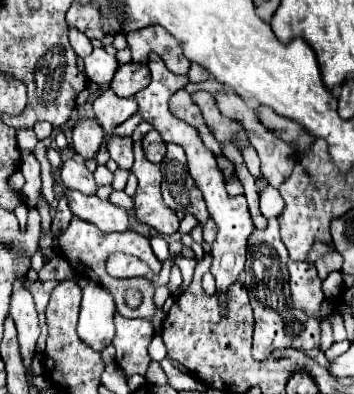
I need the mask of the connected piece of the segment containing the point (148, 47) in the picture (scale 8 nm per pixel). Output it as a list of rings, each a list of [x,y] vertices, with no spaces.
[[[160,25],[144,27],[140,31],[130,31],[130,33],[126,33],[126,39],[132,49],[132,61],[146,63],[148,55],[154,51],[164,59],[166,67],[172,73],[184,75],[190,67],[190,61],[184,57],[180,43],[174,39],[174,35],[164,31],[164,27],[160,27]]]

